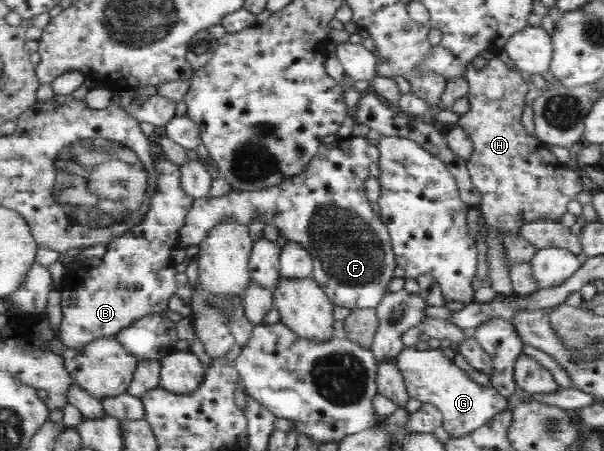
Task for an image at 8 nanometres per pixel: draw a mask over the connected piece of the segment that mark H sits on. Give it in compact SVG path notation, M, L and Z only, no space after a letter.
M496 55L486 59L480 69L476 69L472 62L468 63L463 79L467 82L465 97L470 108L467 113L459 115L456 124L466 133L473 146L471 158L465 161L465 167L471 184L480 193L481 201L477 209L480 211L481 224L520 236L519 226L530 221L550 219L558 223L558 218L566 212L566 203L574 200L574 196L586 188L586 182L572 164L558 163L546 145L528 135L520 124L524 96L530 84L520 77L520 72L510 70Z

